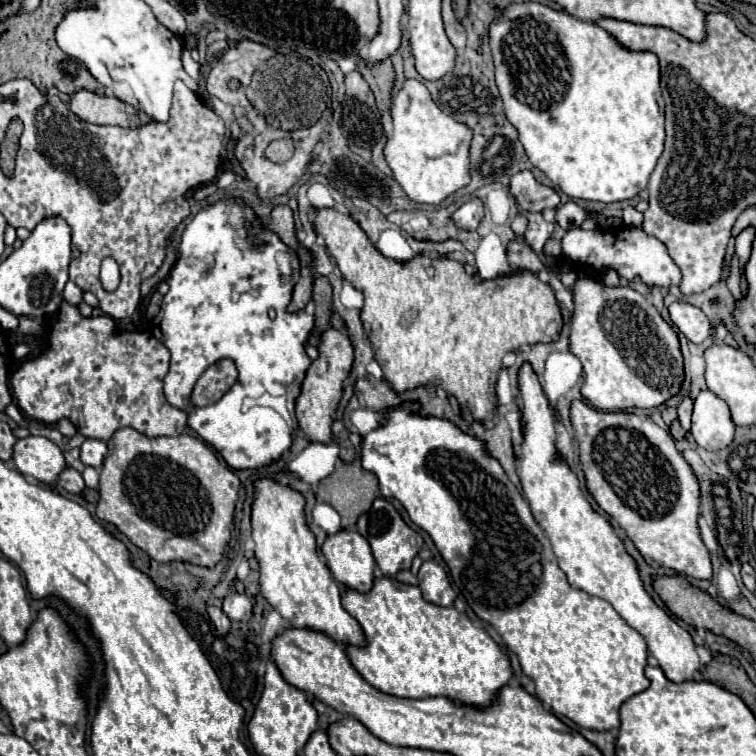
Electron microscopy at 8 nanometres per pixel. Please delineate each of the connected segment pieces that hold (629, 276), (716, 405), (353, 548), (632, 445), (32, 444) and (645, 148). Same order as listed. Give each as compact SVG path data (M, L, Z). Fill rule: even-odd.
M626 228L620 232L600 232L600 230L568 230L562 238L562 252L574 260L582 262L594 270L616 270L620 278L628 282L640 278L646 286L672 286L682 280L680 268L670 258L666 246L658 239L648 236L642 228Z
M702 390L694 402L692 436L706 450L728 448L734 440L736 424L730 418L728 404L710 390Z
M344 530L344 532L338 532L336 536L328 536L324 546L322 546L322 552L324 552L326 560L328 560L328 568L330 568L332 576L340 584L344 584L346 588L352 588L356 592L370 592L370 588L374 584L376 562L374 562L370 544L358 532Z
M574 400L570 406L570 420L574 426L580 462L586 478L586 490L596 500L600 510L604 510L636 544L640 554L650 566L672 568L676 574L696 580L712 578L710 554L700 538L698 516L700 516L700 482L676 450L674 438L654 424L648 416L636 416L632 412L602 412L588 406L584 400Z
M28 436L18 440L12 460L24 476L30 476L42 484L56 482L60 472L66 468L62 450L44 436Z
M538 2L510 4L504 10L504 14L492 22L490 48L492 48L494 66L496 66L496 84L502 94L502 100L504 100L506 118L516 126L516 130L520 134L520 142L522 142L530 162L552 180L554 188L562 190L570 198L598 200L598 202L632 200L646 188L648 178L664 150L664 100L662 100L662 92L660 92L660 66L658 66L656 54L626 50L624 46L618 44L618 40L610 32L604 32L594 22L576 20L574 16L568 16L564 10L554 10L554 8L538 4Z

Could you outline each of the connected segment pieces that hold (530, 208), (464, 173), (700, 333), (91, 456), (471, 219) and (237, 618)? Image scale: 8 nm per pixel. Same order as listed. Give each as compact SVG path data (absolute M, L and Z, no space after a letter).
M530 170L512 176L510 192L516 198L518 206L526 212L542 212L544 208L556 208L560 204L558 192L554 188L542 186Z
M406 80L392 104L394 134L384 148L384 156L396 182L414 202L438 206L450 194L470 184L472 128L444 114L434 104L428 88L418 80Z
M674 302L668 306L668 312L676 330L682 332L690 342L700 344L710 336L710 320L700 308L688 302Z
M88 438L88 440L82 444L82 448L80 448L80 460L82 460L86 466L100 468L102 462L104 462L106 450L108 450L108 446L106 446L102 440Z
M472 198L460 204L458 210L450 214L450 220L456 224L456 228L462 228L462 230L476 230L482 218L484 218L484 204L480 198Z
M228 594L222 602L222 610L234 622L248 622L252 618L252 602L246 594Z

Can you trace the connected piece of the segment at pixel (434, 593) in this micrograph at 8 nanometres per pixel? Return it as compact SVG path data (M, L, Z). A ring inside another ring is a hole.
M426 560L420 566L418 580L420 580L420 590L424 600L438 606L452 606L456 594L450 586L446 570L440 564L436 564L434 560Z

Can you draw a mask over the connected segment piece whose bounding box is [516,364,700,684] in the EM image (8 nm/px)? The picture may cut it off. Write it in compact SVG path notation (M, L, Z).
M524 364L518 372L520 402L522 402L522 454L516 458L518 474L522 480L524 496L532 508L532 514L540 528L552 542L560 568L568 576L572 588L598 596L614 606L614 610L626 620L628 626L638 630L648 644L648 652L658 660L666 678L680 684L694 678L700 670L700 658L692 636L678 626L666 610L662 610L654 598L646 592L640 580L636 560L626 552L622 540L616 536L610 522L600 516L580 490L574 472L556 456L556 432L554 418L542 386L530 368Z

